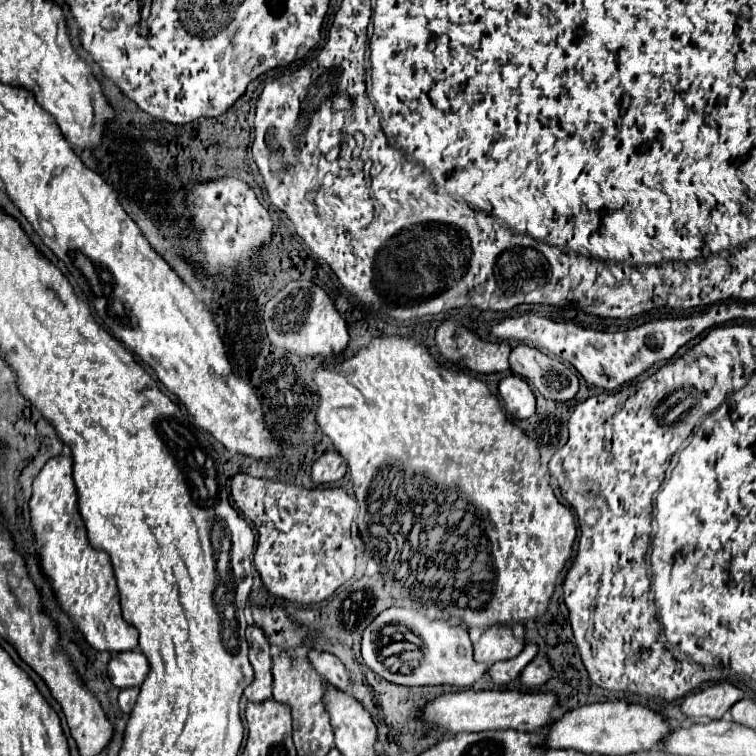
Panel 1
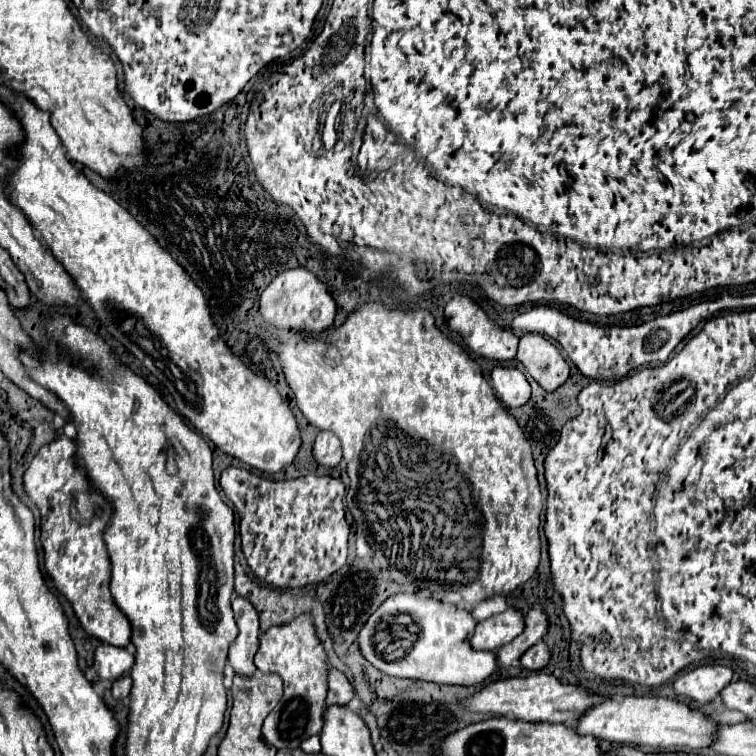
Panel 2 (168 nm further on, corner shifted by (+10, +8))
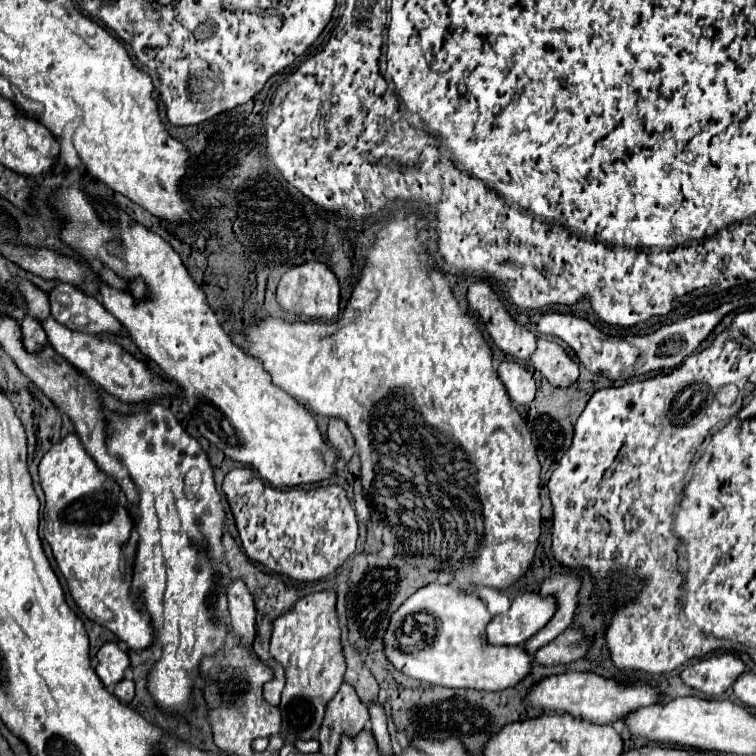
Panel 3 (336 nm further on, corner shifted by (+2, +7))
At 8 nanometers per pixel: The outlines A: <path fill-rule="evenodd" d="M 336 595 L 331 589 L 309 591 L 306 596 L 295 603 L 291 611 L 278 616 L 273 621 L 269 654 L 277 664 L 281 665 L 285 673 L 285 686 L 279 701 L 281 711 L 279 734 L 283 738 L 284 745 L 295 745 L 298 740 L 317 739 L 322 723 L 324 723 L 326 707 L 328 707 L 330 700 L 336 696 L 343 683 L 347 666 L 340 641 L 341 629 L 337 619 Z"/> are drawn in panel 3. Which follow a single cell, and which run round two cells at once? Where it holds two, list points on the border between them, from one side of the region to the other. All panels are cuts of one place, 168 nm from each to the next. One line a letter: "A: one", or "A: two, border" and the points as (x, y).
A: one

